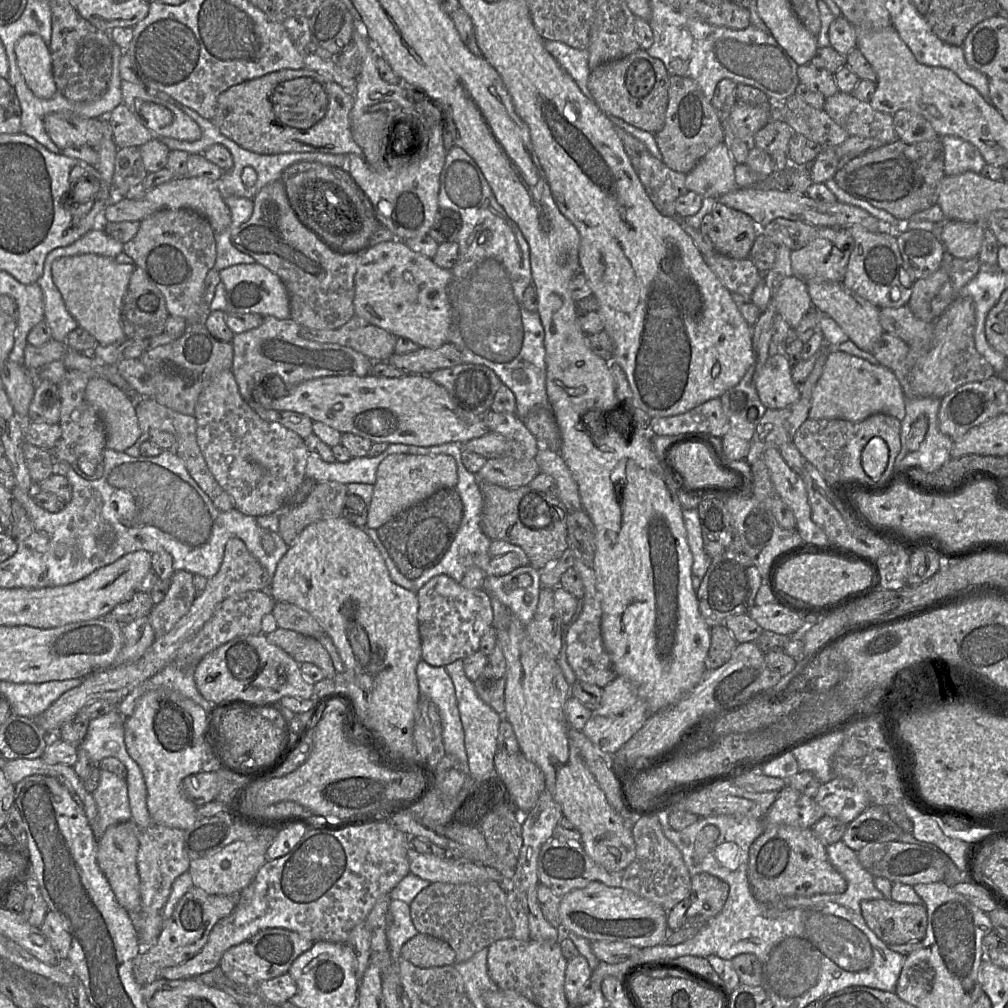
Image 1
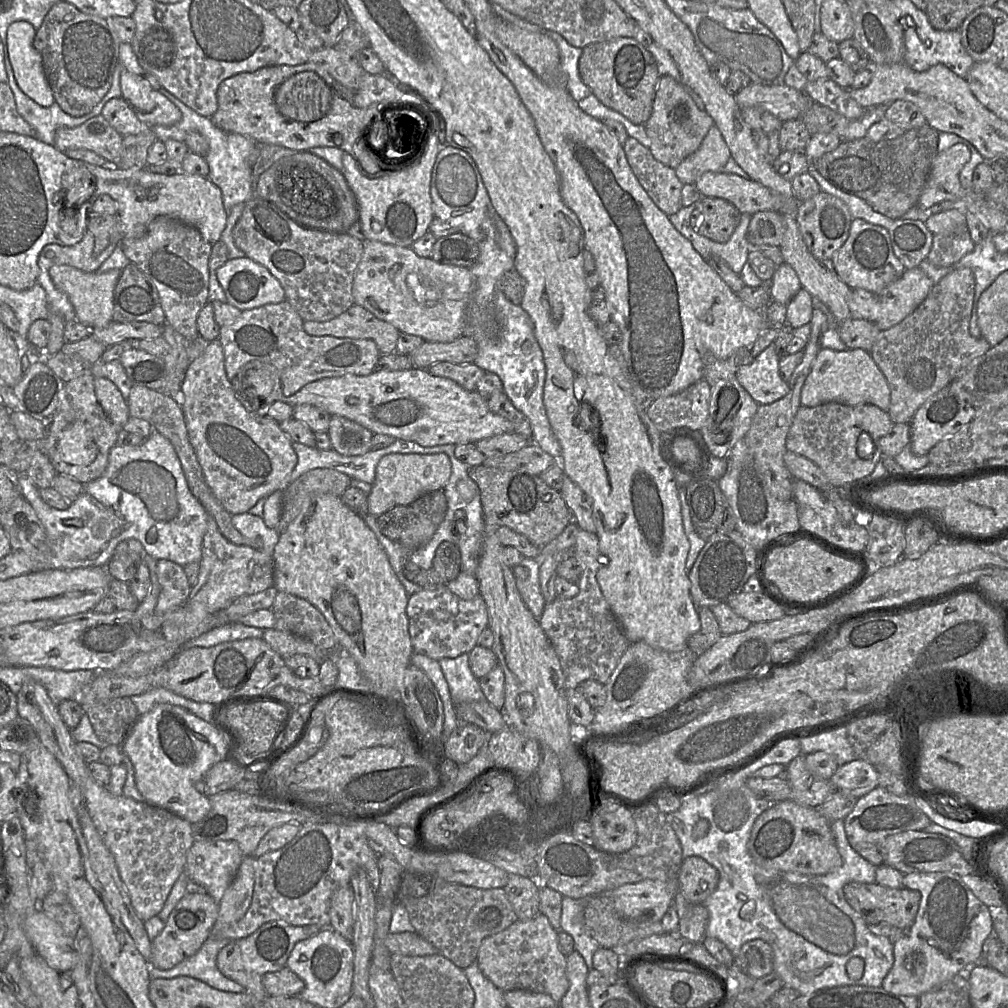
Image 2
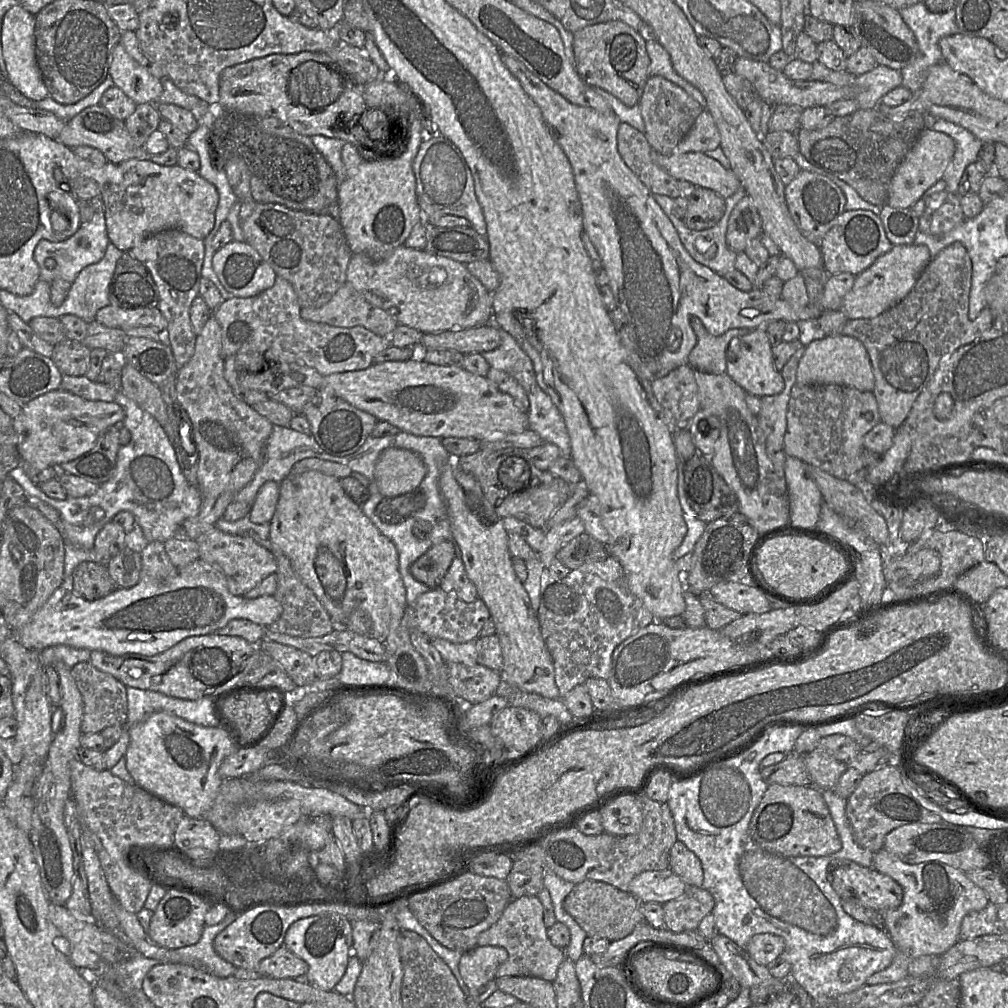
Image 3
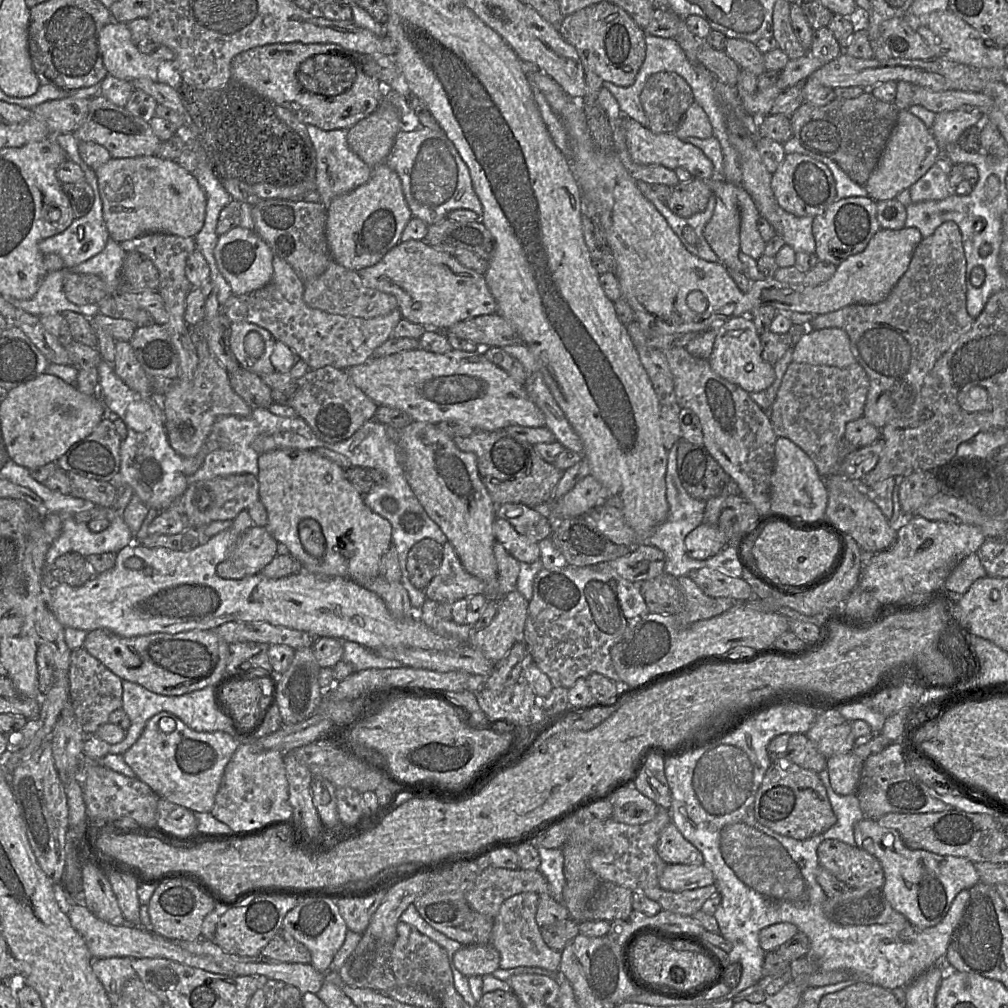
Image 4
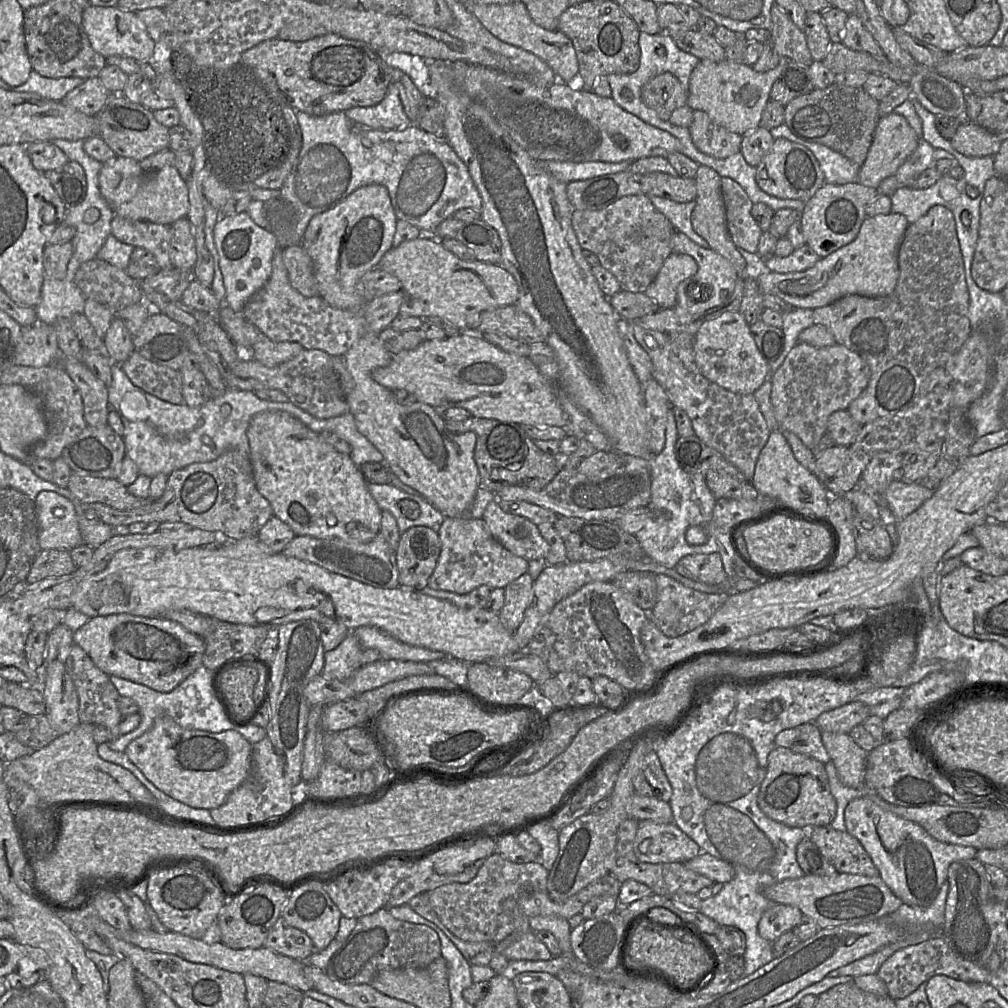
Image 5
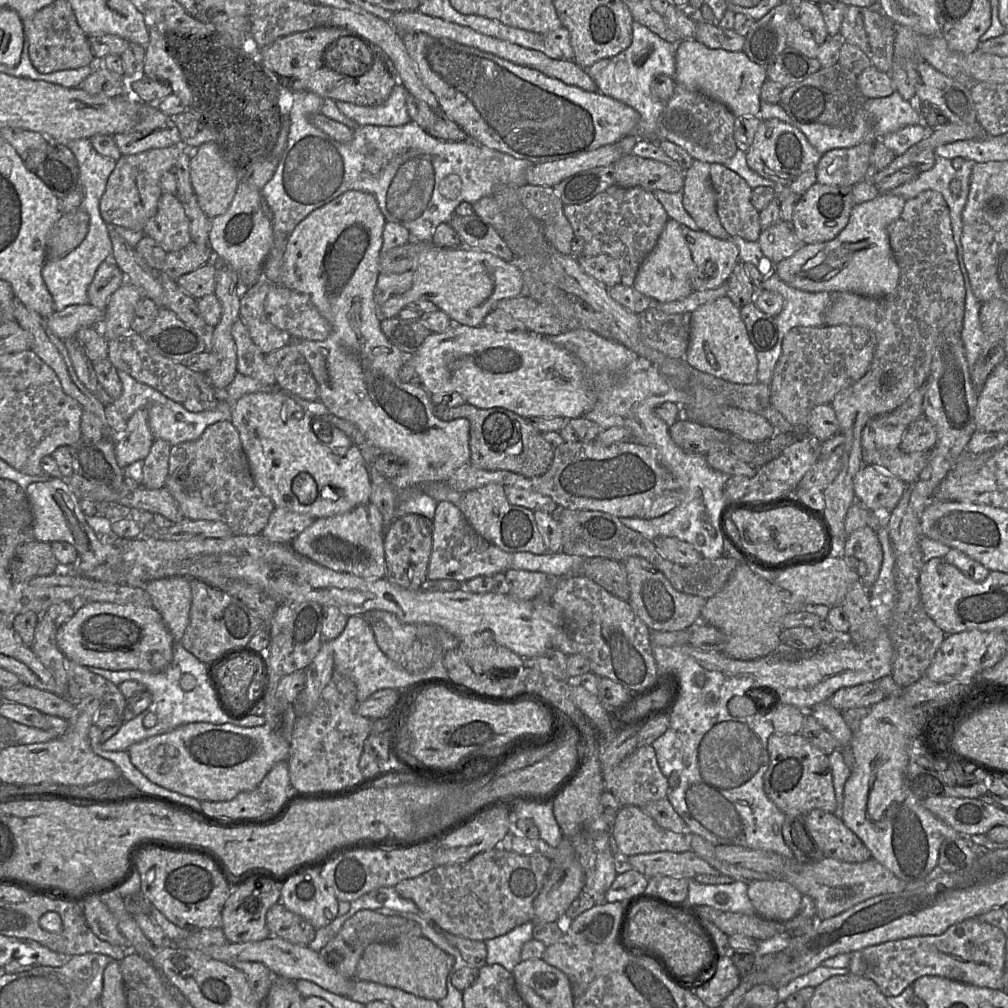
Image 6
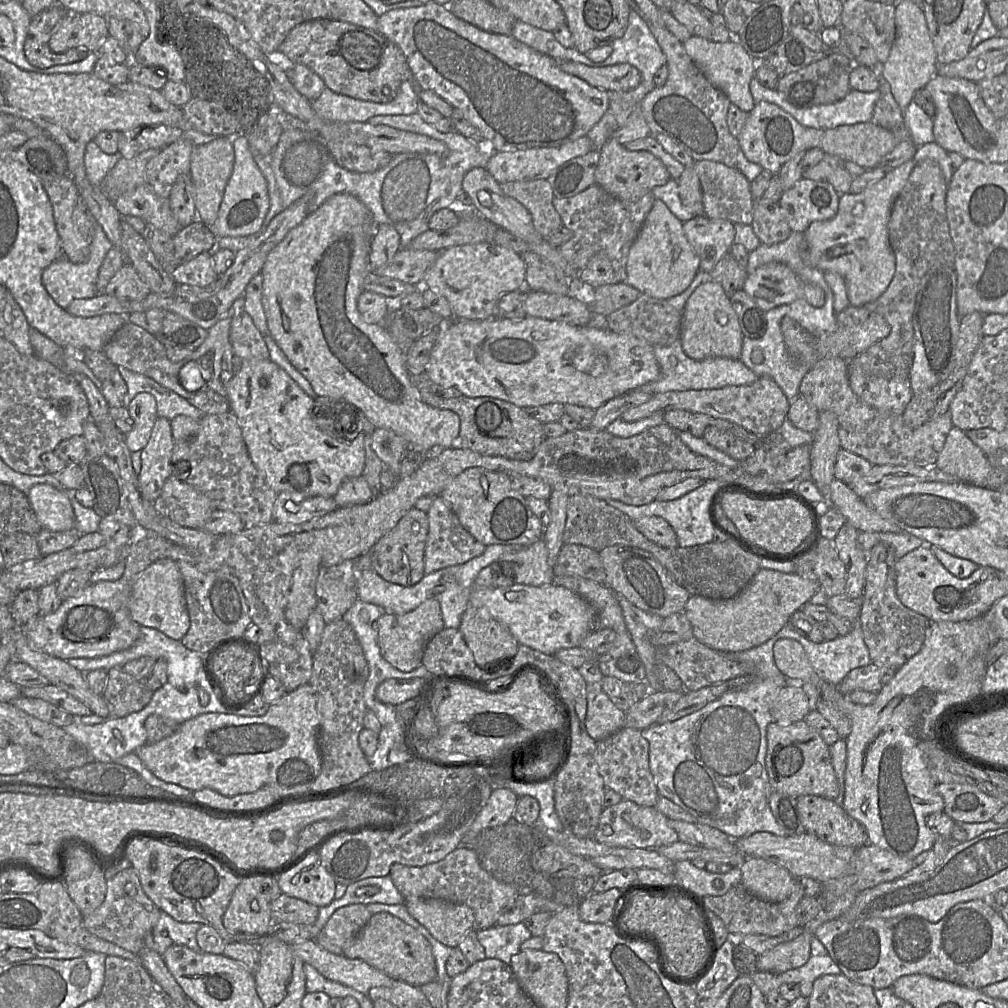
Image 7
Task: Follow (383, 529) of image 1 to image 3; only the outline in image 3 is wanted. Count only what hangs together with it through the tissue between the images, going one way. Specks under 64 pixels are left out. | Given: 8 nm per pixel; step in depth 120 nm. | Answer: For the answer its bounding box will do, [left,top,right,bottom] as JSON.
[377,490,455,590]

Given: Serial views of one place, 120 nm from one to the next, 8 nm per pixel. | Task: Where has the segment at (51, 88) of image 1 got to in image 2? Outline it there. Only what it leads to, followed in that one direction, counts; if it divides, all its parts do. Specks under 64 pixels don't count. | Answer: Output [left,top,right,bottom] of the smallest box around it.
[7,21,55,107]

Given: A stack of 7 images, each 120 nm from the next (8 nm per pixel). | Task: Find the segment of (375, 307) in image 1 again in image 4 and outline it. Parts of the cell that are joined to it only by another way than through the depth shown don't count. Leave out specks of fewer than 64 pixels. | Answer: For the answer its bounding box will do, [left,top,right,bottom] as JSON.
[358,240,497,331]

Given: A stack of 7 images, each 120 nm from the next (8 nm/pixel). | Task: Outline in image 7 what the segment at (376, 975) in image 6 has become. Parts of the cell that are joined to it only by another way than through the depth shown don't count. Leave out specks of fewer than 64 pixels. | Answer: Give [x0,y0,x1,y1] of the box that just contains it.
[343,913,436,987]

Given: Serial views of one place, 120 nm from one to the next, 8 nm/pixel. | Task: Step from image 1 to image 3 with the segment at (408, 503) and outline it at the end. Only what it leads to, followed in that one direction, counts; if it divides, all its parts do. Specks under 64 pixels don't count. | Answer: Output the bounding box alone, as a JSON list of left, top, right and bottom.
[375,448,427,498]

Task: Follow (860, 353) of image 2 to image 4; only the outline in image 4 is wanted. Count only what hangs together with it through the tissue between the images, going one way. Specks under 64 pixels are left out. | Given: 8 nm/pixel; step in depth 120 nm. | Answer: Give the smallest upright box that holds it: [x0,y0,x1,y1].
[793,328,857,368]

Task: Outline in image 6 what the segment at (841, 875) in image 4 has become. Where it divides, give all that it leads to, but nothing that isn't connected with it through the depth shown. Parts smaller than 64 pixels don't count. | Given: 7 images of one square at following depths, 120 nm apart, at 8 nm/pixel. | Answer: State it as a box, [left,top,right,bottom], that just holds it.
[804,809,871,863]

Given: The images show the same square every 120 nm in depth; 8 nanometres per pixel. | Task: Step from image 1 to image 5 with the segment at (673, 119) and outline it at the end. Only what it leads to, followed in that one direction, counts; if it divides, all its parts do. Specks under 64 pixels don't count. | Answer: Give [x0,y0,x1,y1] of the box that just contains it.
[641,72,687,121]

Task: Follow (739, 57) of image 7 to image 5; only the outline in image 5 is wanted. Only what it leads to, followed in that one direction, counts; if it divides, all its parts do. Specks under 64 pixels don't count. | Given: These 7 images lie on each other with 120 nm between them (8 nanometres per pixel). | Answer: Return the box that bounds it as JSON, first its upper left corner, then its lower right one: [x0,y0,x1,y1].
[687,57,790,136]

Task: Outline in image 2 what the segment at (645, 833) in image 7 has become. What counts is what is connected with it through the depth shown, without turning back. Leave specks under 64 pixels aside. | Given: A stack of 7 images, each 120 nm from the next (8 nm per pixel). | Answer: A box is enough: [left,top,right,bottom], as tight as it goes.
[679,858,719,904]

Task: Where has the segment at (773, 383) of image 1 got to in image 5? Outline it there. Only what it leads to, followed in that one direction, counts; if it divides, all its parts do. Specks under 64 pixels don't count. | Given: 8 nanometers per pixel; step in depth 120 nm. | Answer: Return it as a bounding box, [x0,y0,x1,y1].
[693,312,768,394]

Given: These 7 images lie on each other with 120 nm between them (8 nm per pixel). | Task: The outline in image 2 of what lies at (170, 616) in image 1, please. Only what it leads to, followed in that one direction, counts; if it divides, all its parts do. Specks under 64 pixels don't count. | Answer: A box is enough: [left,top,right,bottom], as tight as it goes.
[155,559,191,615]

